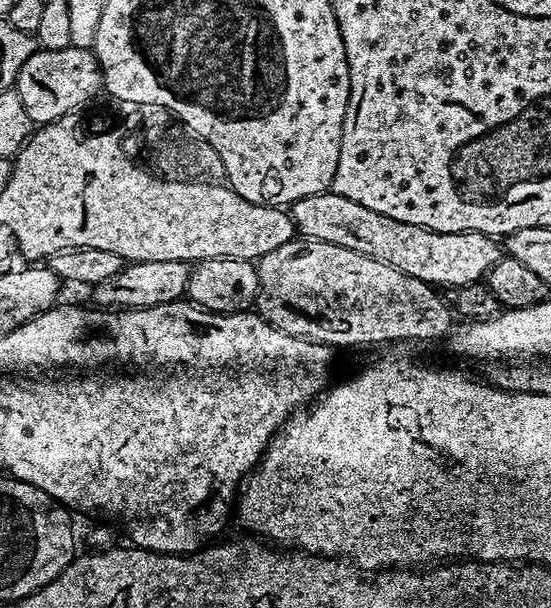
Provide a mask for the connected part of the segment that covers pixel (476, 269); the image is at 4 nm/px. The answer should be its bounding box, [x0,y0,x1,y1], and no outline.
[287,190,503,290]

